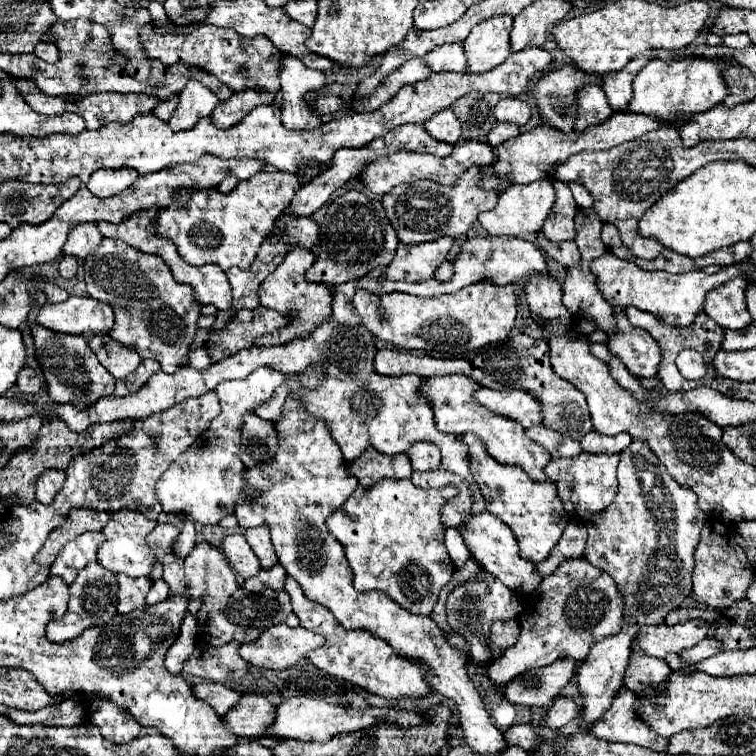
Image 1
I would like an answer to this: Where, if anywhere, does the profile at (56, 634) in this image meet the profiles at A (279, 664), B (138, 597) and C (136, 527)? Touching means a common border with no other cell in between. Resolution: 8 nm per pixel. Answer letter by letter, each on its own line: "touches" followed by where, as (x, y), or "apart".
A: apart
B: touches (116, 592)
C: touches (104, 566)

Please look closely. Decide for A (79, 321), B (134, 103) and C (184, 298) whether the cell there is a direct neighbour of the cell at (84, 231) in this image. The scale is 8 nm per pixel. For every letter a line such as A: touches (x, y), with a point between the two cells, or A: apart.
A: apart
B: apart
C: touches (94, 249)

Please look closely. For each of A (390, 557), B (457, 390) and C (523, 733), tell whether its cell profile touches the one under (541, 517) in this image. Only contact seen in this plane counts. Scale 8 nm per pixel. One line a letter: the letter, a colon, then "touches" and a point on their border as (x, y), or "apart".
A: apart
B: touches (501, 462)
C: apart

